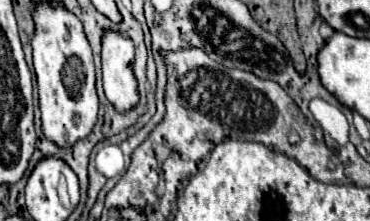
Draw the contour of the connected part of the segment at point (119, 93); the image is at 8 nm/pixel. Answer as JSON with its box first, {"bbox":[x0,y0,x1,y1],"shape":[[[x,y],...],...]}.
{"bbox":[103,31,139,113],"shape":[[[109,31],[103,35],[103,89],[111,105],[119,113],[127,113],[129,109],[139,105],[139,89],[133,73],[135,53],[131,39]]]}

